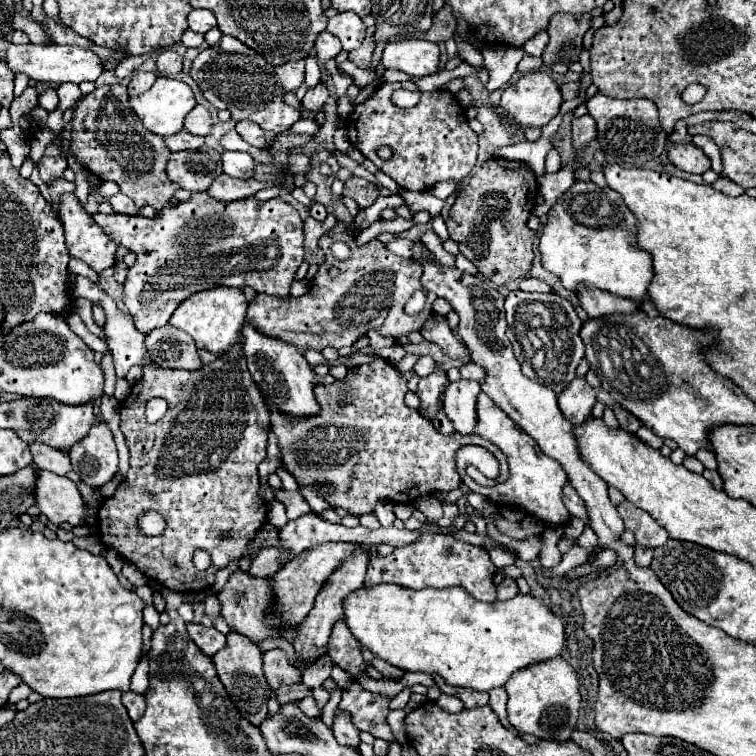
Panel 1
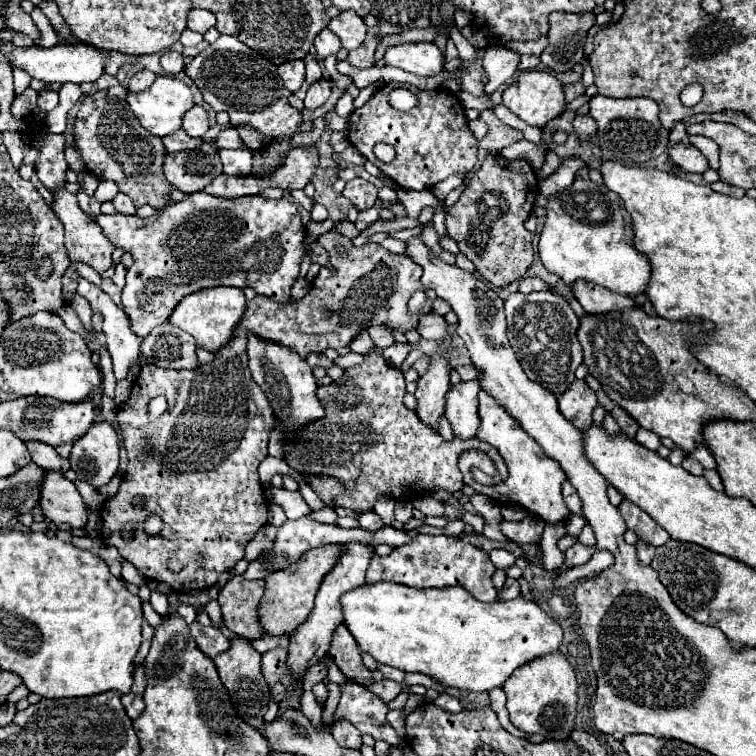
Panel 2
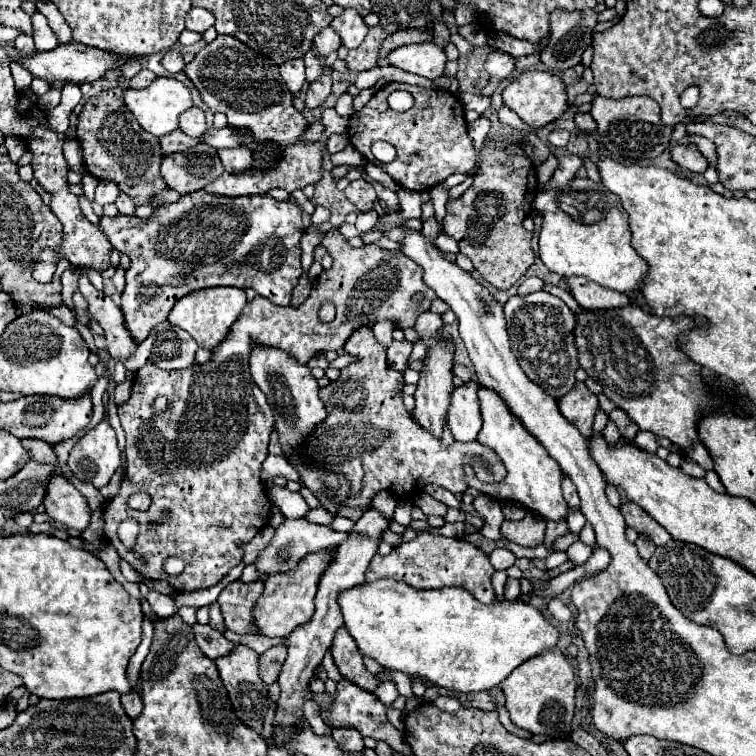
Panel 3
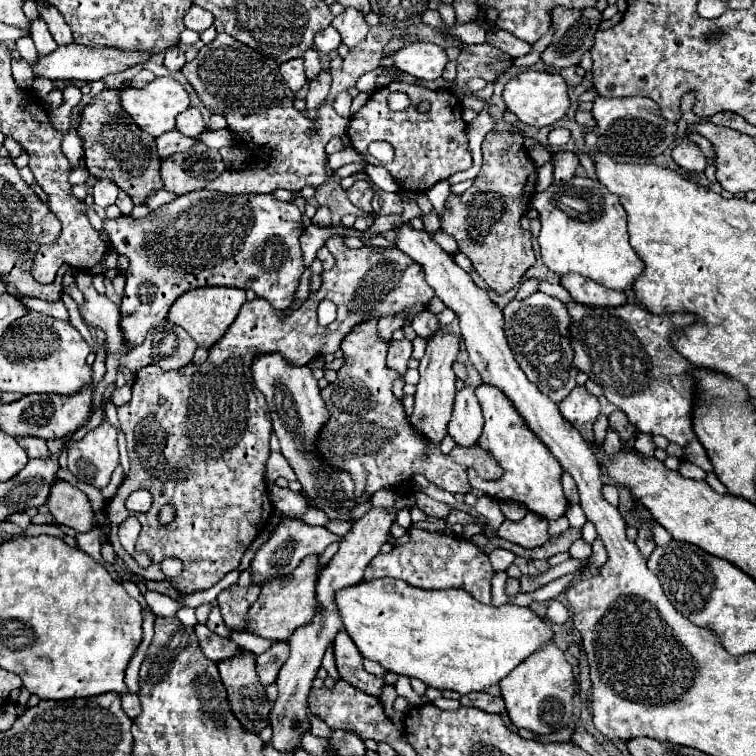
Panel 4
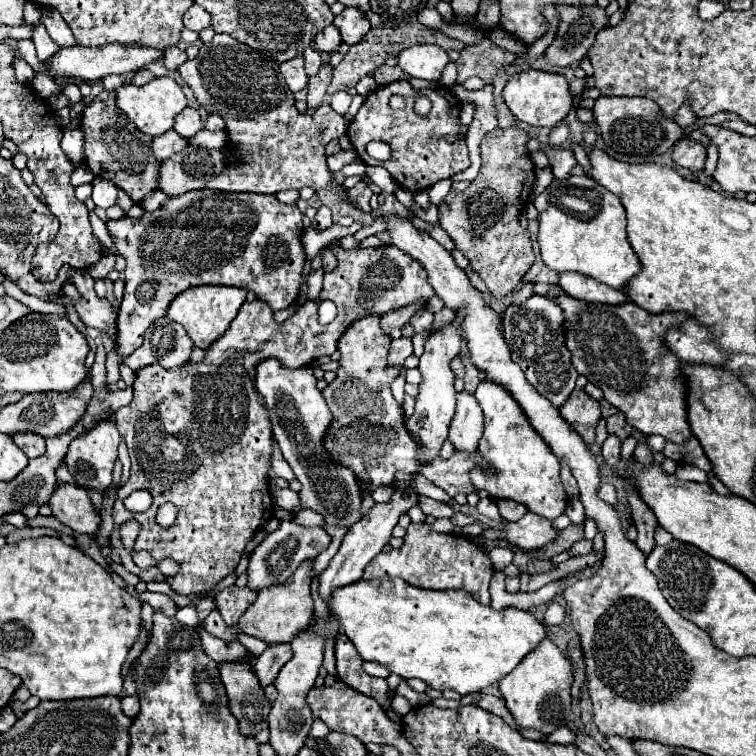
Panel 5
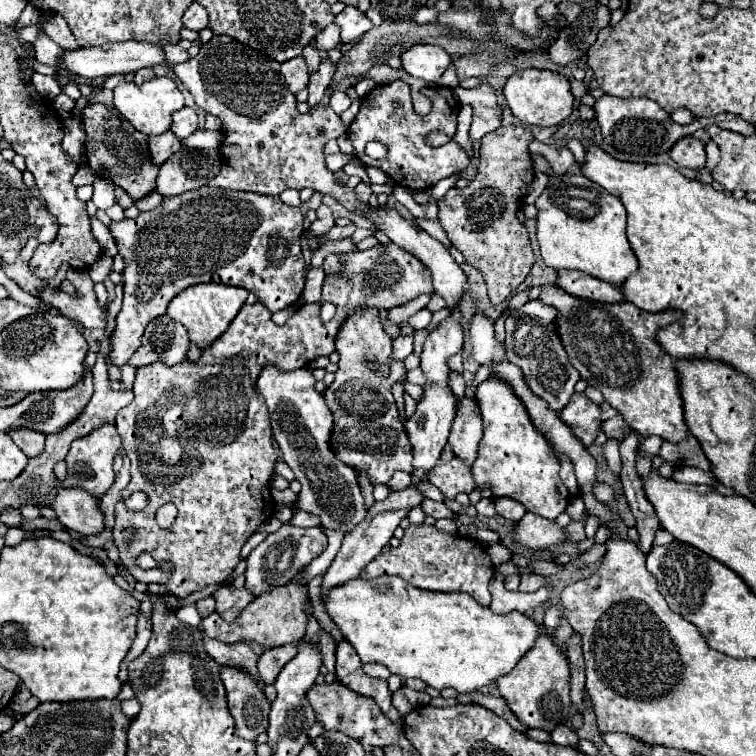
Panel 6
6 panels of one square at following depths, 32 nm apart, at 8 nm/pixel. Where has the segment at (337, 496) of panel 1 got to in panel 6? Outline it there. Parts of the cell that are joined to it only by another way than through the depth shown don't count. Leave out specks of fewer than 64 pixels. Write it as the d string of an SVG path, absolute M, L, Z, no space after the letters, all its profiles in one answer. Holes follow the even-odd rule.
M362 308L360 312L350 312L346 320L342 322L336 338L334 338L336 352L340 354L340 370L336 372L334 382L324 392L324 400L328 402L330 412L334 414L334 430L332 430L332 450L336 456L340 456L348 466L358 468L364 472L372 484L386 484L394 472L412 472L412 446L408 444L408 434L404 430L402 420L398 418L398 406L392 396L392 386L396 382L406 380L406 366L402 360L392 358L392 338L382 330L382 324L378 320L376 308ZM366 360L378 360L390 364L388 376L378 376L370 368L366 368ZM456 458L452 462L448 462L448 466L444 462L438 462L436 468L430 472L430 482L448 500L454 500L456 494L460 494L460 492L470 494L474 488L470 468L466 464L460 464L460 460L456 460Z

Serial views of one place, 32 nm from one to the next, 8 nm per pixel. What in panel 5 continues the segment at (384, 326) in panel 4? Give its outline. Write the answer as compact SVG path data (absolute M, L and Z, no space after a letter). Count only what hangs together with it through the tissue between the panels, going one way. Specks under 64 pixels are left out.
M418 300L414 304L408 304L404 308L398 308L398 310L392 310L388 314L384 314L382 316L382 328L384 328L384 332L388 334L390 328L402 328L410 320L410 316L416 314L416 310L420 310L424 304L426 304L426 300Z

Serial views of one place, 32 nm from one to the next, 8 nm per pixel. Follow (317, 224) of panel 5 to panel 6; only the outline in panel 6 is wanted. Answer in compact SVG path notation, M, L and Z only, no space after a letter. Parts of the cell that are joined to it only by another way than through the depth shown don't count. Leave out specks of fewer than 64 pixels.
M322 204L322 206L316 210L316 220L310 224L310 232L312 232L312 236L322 238L324 234L328 234L328 232L332 230L332 226L334 226L332 210Z

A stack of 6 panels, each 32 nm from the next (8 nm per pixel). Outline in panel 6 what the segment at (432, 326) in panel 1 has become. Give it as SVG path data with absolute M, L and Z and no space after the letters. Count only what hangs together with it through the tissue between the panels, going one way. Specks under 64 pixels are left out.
M424 308L424 310L416 312L414 316L410 316L410 318L408 318L408 322L410 322L410 326L412 326L414 330L420 330L420 328L424 328L424 326L428 326L428 324L430 324L430 318L432 318L432 314Z

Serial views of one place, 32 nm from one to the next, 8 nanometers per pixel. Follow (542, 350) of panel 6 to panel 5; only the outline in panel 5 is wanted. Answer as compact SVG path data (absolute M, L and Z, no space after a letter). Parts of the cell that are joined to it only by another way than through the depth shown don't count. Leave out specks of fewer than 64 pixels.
M532 296L522 305L524 310L512 304L503 313L504 333L506 333L504 338L510 348L510 356L522 368L526 380L534 386L534 390L540 392L544 398L548 398L554 404L554 408L560 408L572 394L578 378L576 368L570 364L570 352L564 344L560 306L552 304L552 300L548 300L546 296Z

